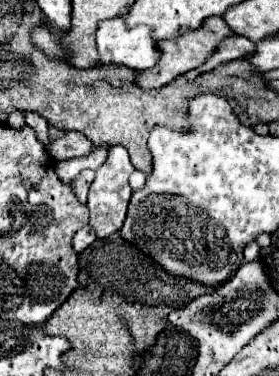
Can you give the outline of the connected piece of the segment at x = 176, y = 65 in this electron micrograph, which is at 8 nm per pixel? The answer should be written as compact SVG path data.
M210 16L206 18L196 30L186 30L184 34L176 36L174 40L160 40L158 42L158 52L160 52L160 58L158 62L152 66L152 68L146 68L146 70L138 70L136 72L136 80L134 84L138 84L140 88L158 88L158 86L166 86L166 82L174 80L176 76L182 76L186 74L188 70L200 66L206 56L212 54L212 50L216 48L216 44L226 38L228 34L232 34L232 30L226 26L226 22L220 18L220 16Z

